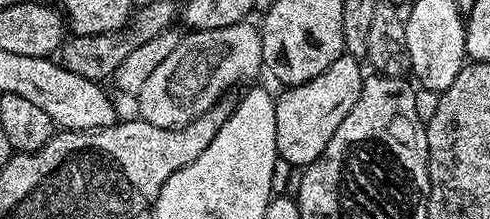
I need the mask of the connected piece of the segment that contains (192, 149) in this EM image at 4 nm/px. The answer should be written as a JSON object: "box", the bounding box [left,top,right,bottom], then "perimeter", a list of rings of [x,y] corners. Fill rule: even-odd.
{"box":[76,101,234,201],"perimeter":[[[221,101],[210,108],[202,117],[184,127],[159,127],[153,123],[147,123],[145,119],[133,117],[125,121],[117,122],[114,127],[106,127],[95,133],[81,133],[76,139],[76,145],[94,145],[102,151],[112,153],[128,171],[130,179],[144,191],[149,201],[156,199],[166,185],[166,181],[180,167],[190,165],[202,152],[214,141],[214,137],[220,132],[220,126],[234,110],[233,104],[228,101]]]}

